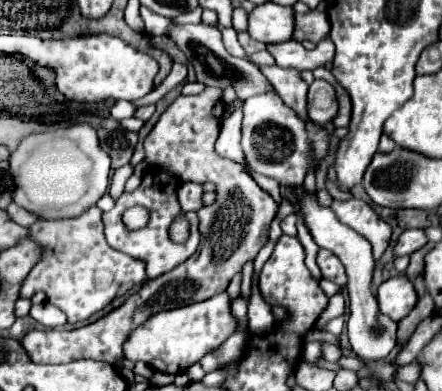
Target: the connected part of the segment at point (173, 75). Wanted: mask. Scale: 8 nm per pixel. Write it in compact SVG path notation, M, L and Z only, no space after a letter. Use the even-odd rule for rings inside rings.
M174 63L172 71L170 71L170 75L164 79L164 83L162 83L160 87L156 87L150 95L146 95L146 99L135 100L133 104L136 105L136 107L142 107L156 103L156 101L162 99L170 89L174 89L174 87L180 85L180 83L184 83L184 79L186 79L186 65L182 65L182 63Z

